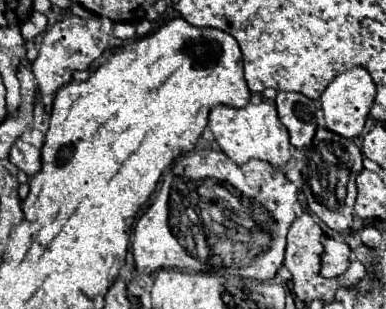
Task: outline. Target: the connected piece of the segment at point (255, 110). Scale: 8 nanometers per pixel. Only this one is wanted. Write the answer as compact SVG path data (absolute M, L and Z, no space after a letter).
M268 101L248 103L240 109L218 105L210 111L210 129L212 129L214 139L218 141L220 149L238 165L244 165L250 159L260 159L274 167L280 167L292 155L288 133L282 127L282 123L278 121L274 105Z

